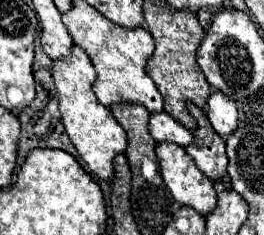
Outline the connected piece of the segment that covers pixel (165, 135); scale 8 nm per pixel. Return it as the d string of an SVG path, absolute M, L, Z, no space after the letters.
M156 113L156 115L150 115L150 135L154 137L154 141L162 143L162 141L168 141L168 143L176 143L180 147L188 147L192 145L194 141L194 135L184 129L180 123L176 123L168 113Z

